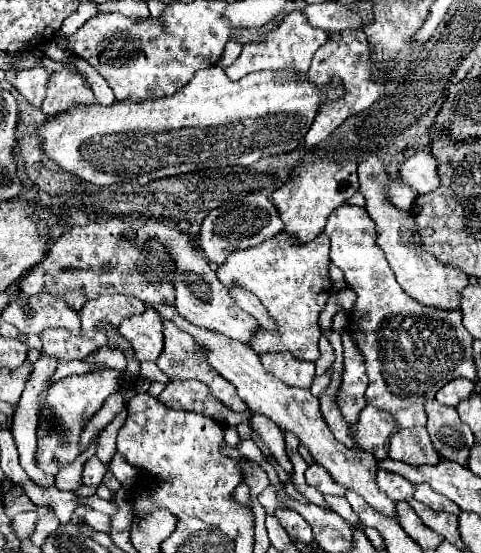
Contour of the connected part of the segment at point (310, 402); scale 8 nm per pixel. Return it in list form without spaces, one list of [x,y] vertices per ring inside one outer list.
[[[154,305],[154,309],[174,321],[182,331],[190,333],[192,337],[196,337],[196,341],[200,341],[200,345],[206,349],[208,355],[208,363],[212,369],[216,369],[224,379],[228,379],[236,389],[240,399],[254,411],[260,415],[270,417],[276,425],[280,425],[282,431],[292,431],[300,437],[300,443],[304,443],[312,457],[316,459],[318,465],[322,465],[336,483],[340,483],[346,489],[352,489],[356,493],[360,493],[360,497],[364,497],[366,503],[370,503],[374,509],[378,509],[378,513],[398,519],[396,513],[396,501],[392,501],[388,495],[384,495],[378,485],[376,485],[376,473],[378,473],[378,459],[374,457],[374,453],[362,451],[362,449],[348,449],[342,443],[336,441],[336,437],[330,433],[322,413],[320,413],[320,403],[318,399],[310,393],[310,389],[300,389],[300,387],[288,387],[284,385],[280,379],[272,377],[260,363],[260,357],[256,355],[256,351],[240,341],[232,341],[228,337],[222,337],[218,333],[210,333],[208,329],[200,329],[196,325],[188,325],[188,321],[184,321],[184,317],[180,317],[180,313],[176,313],[176,307],[172,305]]]

